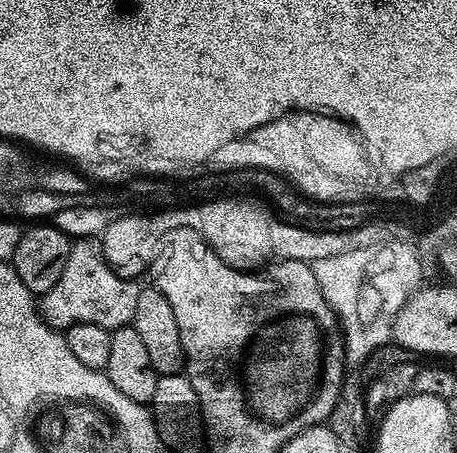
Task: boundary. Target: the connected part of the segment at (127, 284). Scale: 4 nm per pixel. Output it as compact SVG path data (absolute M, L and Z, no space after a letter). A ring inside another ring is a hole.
M75 238L68 253L68 265L60 273L60 281L40 296L40 310L46 323L55 329L65 329L77 323L100 325L114 332L133 324L139 284L114 270L111 260L102 252L101 238Z

